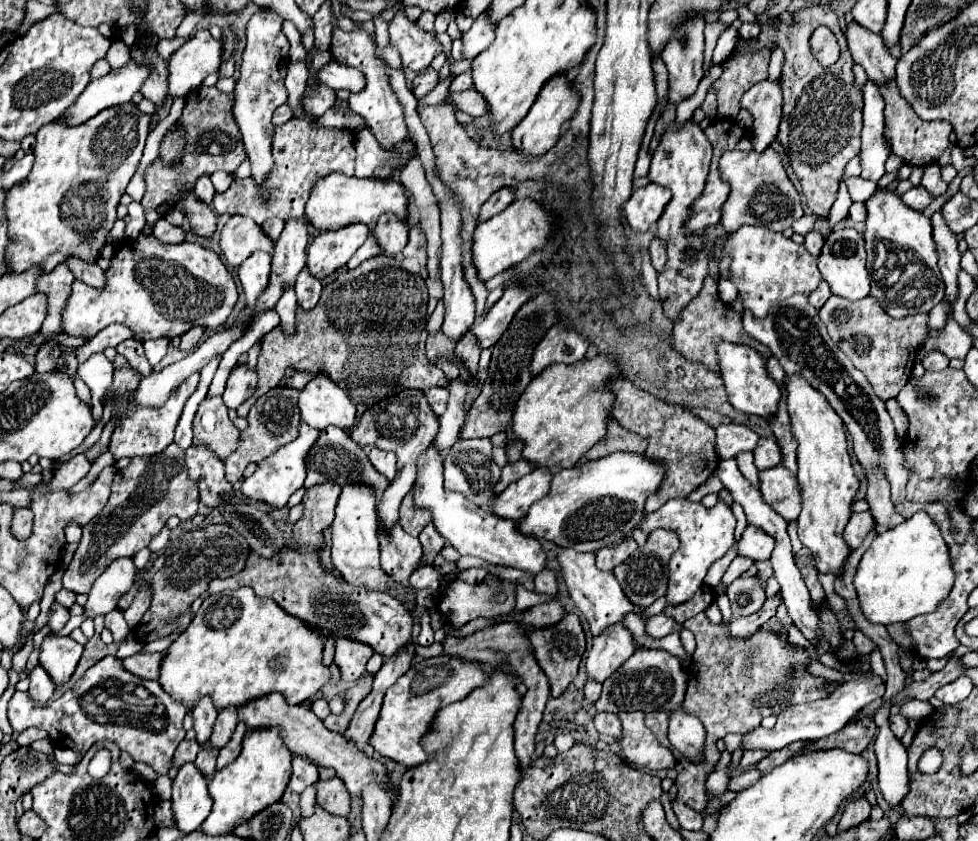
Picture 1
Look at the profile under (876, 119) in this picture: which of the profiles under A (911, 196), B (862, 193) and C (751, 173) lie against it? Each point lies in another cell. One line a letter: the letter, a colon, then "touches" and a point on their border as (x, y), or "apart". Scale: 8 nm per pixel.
A: apart
B: touches (868, 179)
C: apart

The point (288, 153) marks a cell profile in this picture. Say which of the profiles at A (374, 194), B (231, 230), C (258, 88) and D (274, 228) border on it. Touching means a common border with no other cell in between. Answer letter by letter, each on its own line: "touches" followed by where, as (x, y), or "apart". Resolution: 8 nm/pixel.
A: touches (323, 178)
B: touches (245, 216)
C: touches (272, 161)
D: touches (270, 218)

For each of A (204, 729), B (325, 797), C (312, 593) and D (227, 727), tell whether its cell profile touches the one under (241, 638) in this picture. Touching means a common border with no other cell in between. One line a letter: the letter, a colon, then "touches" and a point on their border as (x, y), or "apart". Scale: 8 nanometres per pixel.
A: touches (210, 698)
B: apart
C: touches (276, 604)
D: touches (227, 707)

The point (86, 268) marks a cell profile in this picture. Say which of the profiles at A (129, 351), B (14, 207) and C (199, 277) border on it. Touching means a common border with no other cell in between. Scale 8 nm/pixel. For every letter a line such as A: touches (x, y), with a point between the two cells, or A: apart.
A: apart
B: touches (79, 257)
C: touches (91, 284)

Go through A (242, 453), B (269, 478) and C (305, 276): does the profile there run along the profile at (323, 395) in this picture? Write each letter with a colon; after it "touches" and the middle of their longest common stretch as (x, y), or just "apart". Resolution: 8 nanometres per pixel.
A: touches (298, 405)
B: touches (310, 425)
C: apart

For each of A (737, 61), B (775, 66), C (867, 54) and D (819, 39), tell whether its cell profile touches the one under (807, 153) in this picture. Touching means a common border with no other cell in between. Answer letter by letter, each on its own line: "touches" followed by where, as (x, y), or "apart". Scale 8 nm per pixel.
A: touches (752, 52)
B: touches (783, 57)
C: touches (848, 47)
D: touches (836, 42)

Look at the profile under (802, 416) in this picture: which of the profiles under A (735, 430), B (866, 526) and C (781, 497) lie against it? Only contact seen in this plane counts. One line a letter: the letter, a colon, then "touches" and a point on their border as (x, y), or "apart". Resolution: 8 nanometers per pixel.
A: apart
B: touches (844, 531)
C: touches (801, 496)

